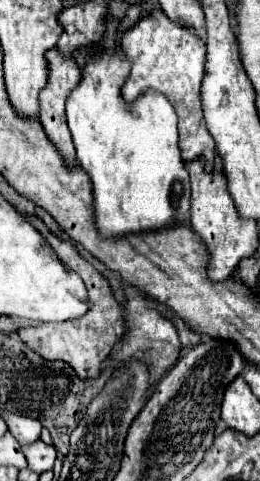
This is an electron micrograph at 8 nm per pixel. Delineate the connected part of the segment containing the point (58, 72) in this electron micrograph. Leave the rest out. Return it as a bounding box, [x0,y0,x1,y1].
[40,47,80,169]

